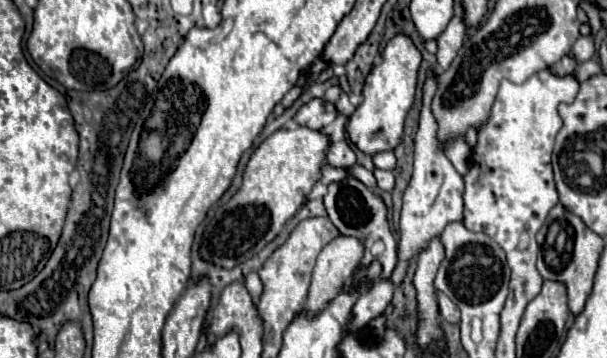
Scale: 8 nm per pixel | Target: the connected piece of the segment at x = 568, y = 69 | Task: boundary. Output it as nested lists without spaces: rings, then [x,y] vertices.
[[[562,57],[558,63],[554,63],[550,67],[550,71],[554,75],[572,75],[574,73],[574,67],[576,67],[576,61],[570,59],[570,57]]]

